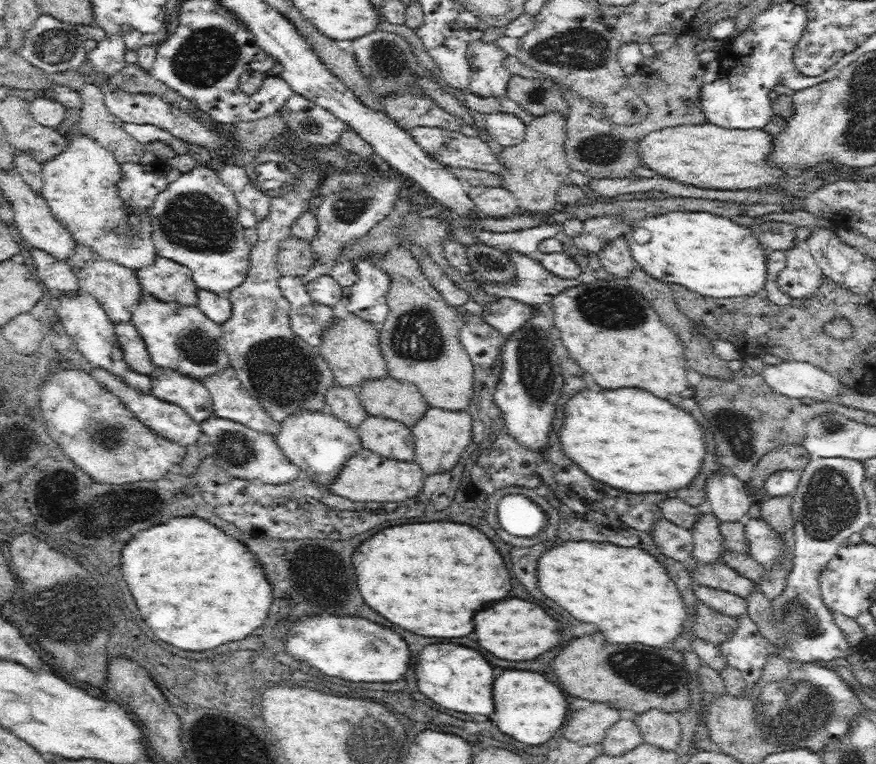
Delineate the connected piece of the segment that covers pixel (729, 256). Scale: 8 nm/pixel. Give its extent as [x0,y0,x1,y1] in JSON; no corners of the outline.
[623,211,767,298]

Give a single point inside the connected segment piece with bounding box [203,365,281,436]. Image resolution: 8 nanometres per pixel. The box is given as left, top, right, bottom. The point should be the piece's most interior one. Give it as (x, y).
(231, 400)

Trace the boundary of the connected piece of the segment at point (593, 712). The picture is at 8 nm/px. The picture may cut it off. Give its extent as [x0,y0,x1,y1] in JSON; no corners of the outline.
[564,702,618,745]

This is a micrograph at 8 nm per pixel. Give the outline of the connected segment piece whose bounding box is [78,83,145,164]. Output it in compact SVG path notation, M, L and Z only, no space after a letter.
M85 84L79 95L83 105L78 125L80 131L109 150L119 164L139 163L145 154L143 145L126 133L122 120L108 111L104 93L98 84Z

